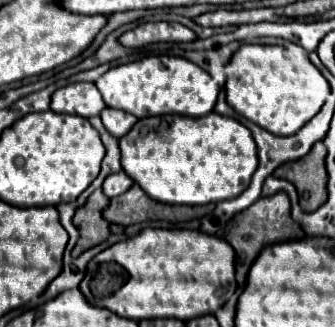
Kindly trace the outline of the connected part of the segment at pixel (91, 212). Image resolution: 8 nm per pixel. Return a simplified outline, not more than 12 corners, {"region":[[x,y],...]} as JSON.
{"region":[[95,190],[77,208],[75,258],[111,234],[101,214],[109,198]]}

